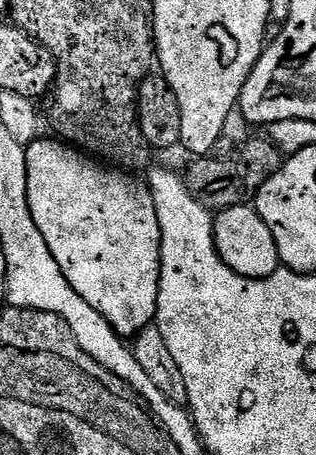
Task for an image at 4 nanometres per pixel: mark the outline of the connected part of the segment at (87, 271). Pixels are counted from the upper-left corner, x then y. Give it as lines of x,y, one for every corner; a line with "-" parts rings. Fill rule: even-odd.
38,137
24,148
26,173
28,174
26,189
28,190
30,213
34,217
34,225
38,225
38,233
42,233
46,245
50,245
50,253
54,253
54,261
58,261
58,269
62,269
66,281
70,281
74,293
78,293
78,297
82,297
82,301
86,301
86,305
90,305
90,309
102,313
104,320
107,321
121,337
135,337
140,334
142,329
153,326
156,310
158,309
162,229
158,225
158,213
154,205
152,190
148,187
147,182
145,182
143,178
135,179
135,177
132,176
135,174
129,173
127,170
117,169
112,165
105,165
103,162
97,161
95,158
89,157
85,152
73,147
71,143
65,143
56,137
51,137
52,139
44,138
45,137

